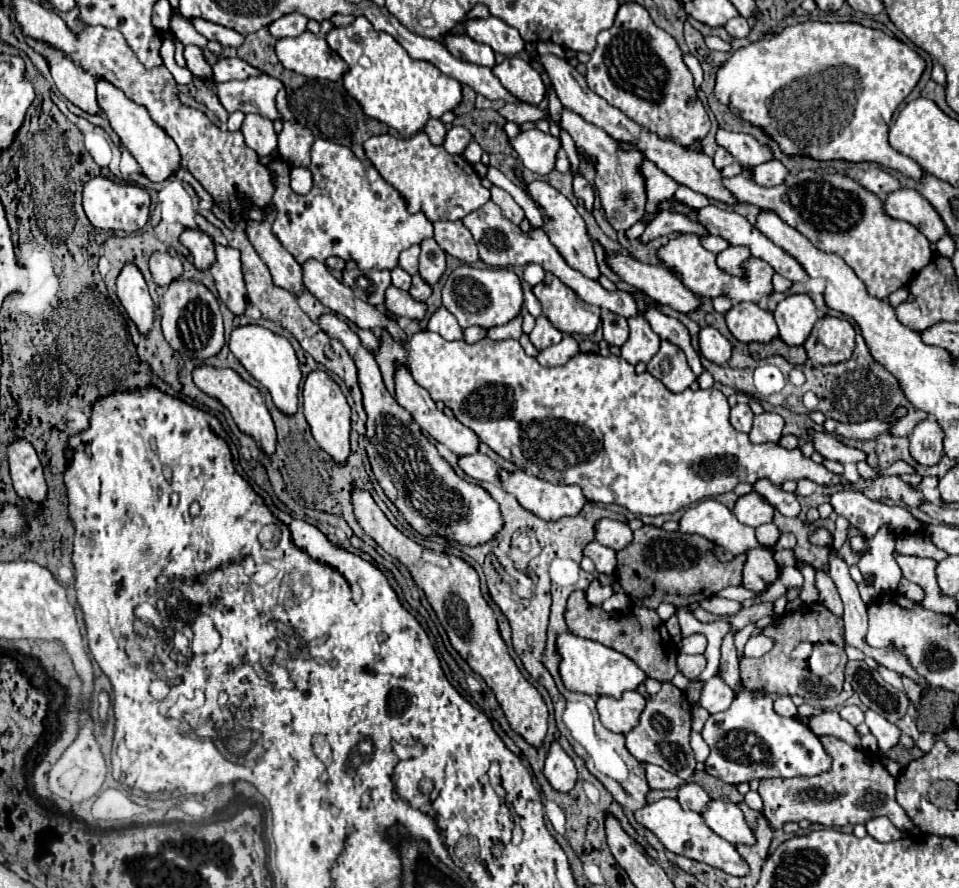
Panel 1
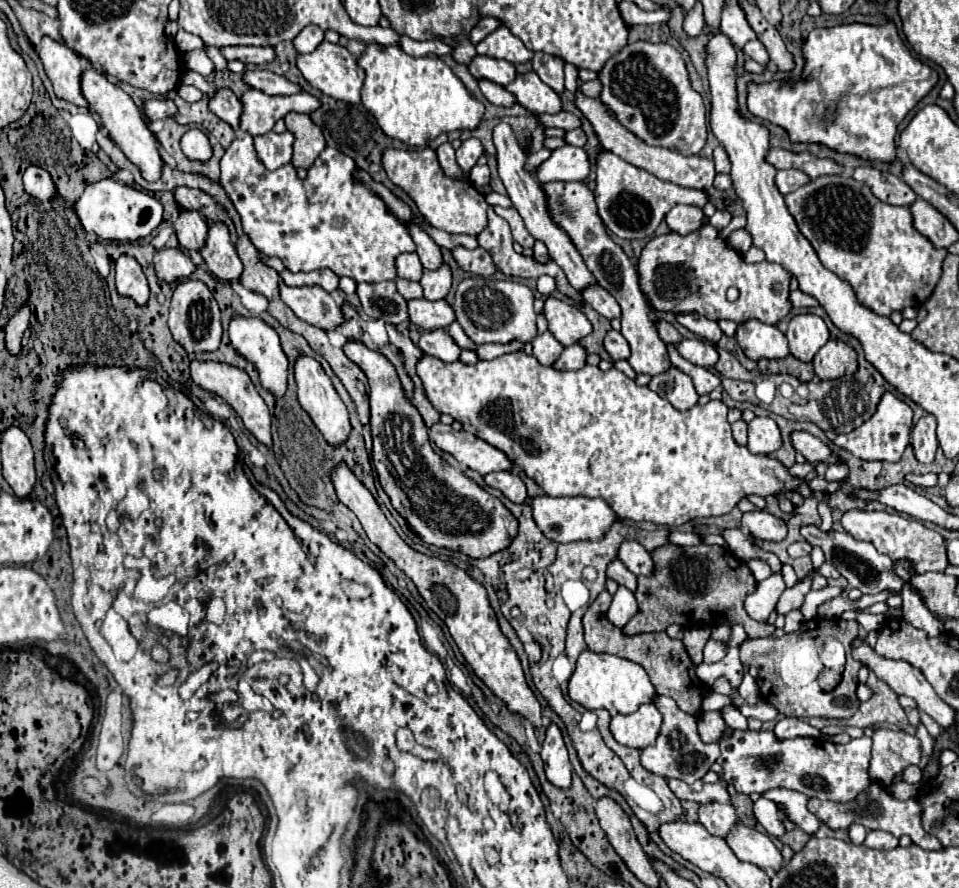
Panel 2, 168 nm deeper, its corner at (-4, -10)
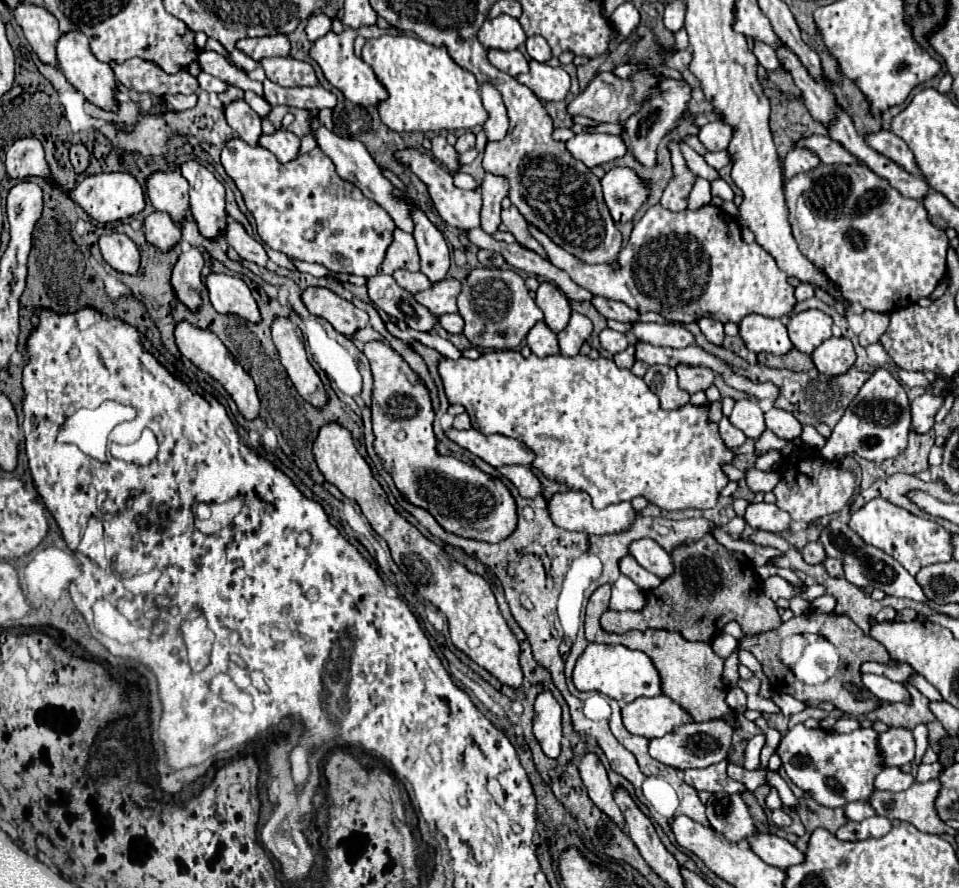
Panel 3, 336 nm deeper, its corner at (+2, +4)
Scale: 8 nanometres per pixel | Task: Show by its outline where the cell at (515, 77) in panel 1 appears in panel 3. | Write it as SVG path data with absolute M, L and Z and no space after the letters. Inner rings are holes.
M530 60L530 70L526 74L516 76L516 80L528 86L542 102L564 100L570 88L570 76L560 66L552 68L536 60Z

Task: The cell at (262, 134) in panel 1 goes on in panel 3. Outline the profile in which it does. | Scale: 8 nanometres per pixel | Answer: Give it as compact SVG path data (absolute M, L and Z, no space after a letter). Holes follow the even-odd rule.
M287 113L282 121L282 128L276 128L274 134L262 134L260 136L260 146L270 150L280 162L294 160L298 146L300 146L300 138L286 129L293 120L293 114Z

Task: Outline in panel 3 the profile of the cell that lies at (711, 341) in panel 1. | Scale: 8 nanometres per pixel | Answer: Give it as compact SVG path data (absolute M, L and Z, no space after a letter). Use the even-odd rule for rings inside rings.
M666 322L666 324L634 324L632 328L634 336L638 340L646 340L654 346L670 346L670 348L686 348L694 344L692 332L688 332L684 326Z

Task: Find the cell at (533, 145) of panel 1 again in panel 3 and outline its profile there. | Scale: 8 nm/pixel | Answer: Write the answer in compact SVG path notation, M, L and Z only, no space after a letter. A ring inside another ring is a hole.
M576 134L566 142L566 150L588 168L610 162L626 154L626 146L622 138L612 134Z

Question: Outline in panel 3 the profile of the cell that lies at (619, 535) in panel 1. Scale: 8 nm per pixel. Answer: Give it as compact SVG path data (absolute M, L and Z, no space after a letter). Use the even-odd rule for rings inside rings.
M650 538L634 540L630 544L630 554L636 558L636 562L644 570L648 570L660 578L666 578L672 572L672 560L670 560L668 552Z

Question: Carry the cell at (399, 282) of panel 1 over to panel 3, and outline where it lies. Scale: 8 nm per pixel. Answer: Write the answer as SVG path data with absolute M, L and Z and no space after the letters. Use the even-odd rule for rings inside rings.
M396 270L394 280L398 282L398 286L402 286L404 290L408 290L412 294L432 286L432 282L422 272L410 272L410 270Z

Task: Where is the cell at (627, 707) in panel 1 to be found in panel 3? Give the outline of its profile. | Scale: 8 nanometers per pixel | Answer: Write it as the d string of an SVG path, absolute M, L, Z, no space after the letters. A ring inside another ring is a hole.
M668 696L638 698L622 706L622 722L630 734L644 738L660 738L672 732L678 724L690 722L688 714Z

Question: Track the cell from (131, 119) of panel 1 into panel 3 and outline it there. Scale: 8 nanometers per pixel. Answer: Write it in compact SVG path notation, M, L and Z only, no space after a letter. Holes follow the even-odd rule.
M68 32L62 36L62 40L58 40L58 66L60 66L62 74L66 76L66 80L78 92L82 92L88 102L96 104L98 108L102 108L106 112L118 112L114 72L108 64L102 64L100 60L96 60L96 56L90 52L86 36L82 36L80 32Z

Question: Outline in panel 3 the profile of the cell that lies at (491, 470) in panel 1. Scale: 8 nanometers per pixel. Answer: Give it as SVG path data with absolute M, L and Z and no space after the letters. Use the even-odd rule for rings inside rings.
M514 464L514 466L500 466L498 472L504 478L508 478L518 488L518 492L520 492L522 498L536 498L536 496L540 496L540 482L532 474L530 468Z

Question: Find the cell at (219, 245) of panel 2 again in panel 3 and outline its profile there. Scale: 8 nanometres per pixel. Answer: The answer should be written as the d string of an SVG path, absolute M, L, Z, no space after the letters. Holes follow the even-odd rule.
M186 162L180 168L182 176L190 184L190 206L198 230L208 240L220 240L226 234L226 208L224 208L224 186L196 162Z

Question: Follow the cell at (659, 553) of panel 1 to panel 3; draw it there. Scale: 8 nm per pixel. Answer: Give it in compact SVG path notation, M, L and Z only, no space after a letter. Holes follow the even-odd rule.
M710 534L694 544L680 544L668 554L674 572L662 578L658 588L646 590L646 604L640 612L604 612L600 624L606 632L624 634L628 630L666 628L680 632L686 640L710 642L730 620L736 620L744 634L766 632L782 624L776 604L764 594L758 594L762 586L754 578L754 566L744 554L730 552Z

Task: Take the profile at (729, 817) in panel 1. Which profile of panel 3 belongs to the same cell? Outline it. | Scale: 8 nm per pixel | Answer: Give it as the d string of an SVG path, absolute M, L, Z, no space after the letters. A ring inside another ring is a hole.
M758 832L754 836L748 836L748 844L756 856L760 856L766 864L776 866L780 870L802 862L802 852L794 848L794 844L776 834Z

